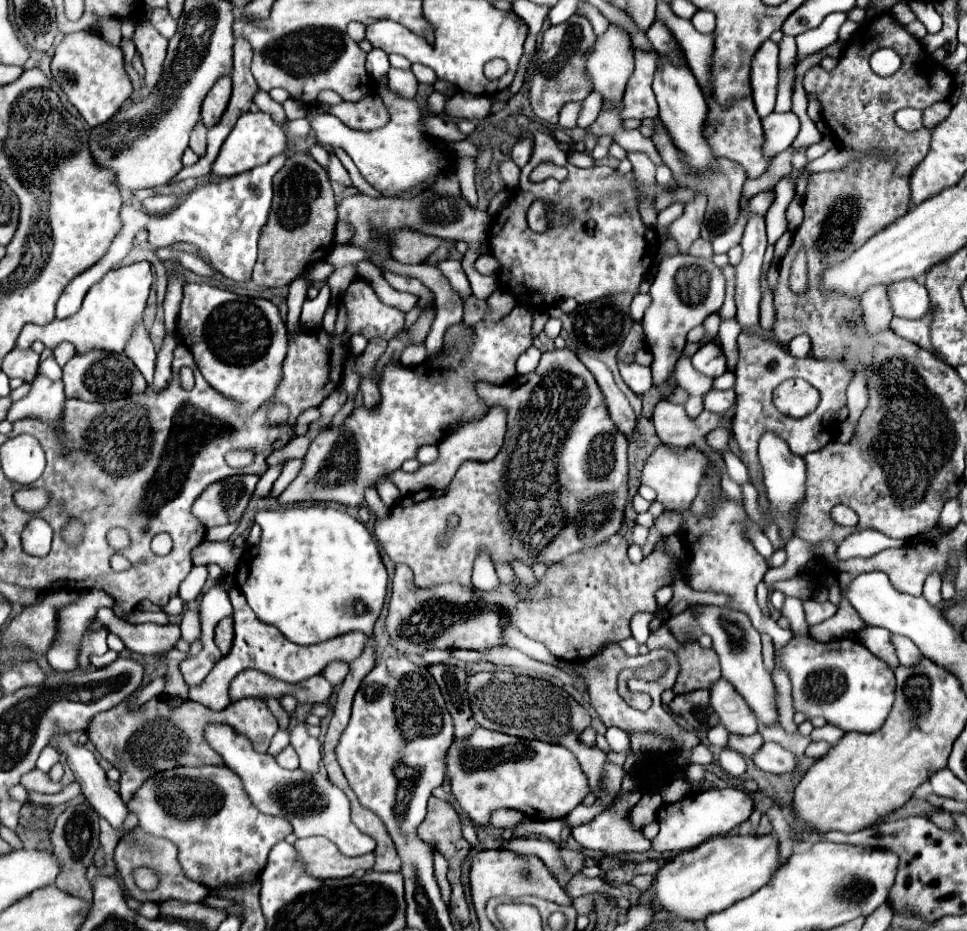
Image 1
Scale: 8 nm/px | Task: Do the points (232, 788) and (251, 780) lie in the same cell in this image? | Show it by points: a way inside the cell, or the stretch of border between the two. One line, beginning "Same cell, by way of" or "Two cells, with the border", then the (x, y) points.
Two cells, with the border (223, 765), (226, 765), (240, 777), (246, 794), (248, 794), (249, 799), (252, 800), (254, 806), (262, 814), (285, 818), (292, 825), (293, 833)

